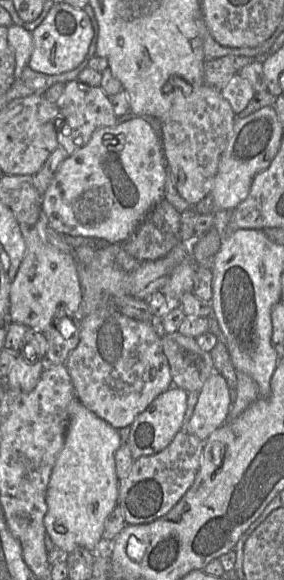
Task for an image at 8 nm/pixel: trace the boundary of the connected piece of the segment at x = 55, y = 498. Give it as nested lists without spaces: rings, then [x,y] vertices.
[[[78,399],[70,404],[70,422],[46,491],[46,533],[65,554],[77,548],[96,552],[103,542],[104,523],[118,504],[119,478],[115,453],[122,444],[118,429],[88,410]]]

